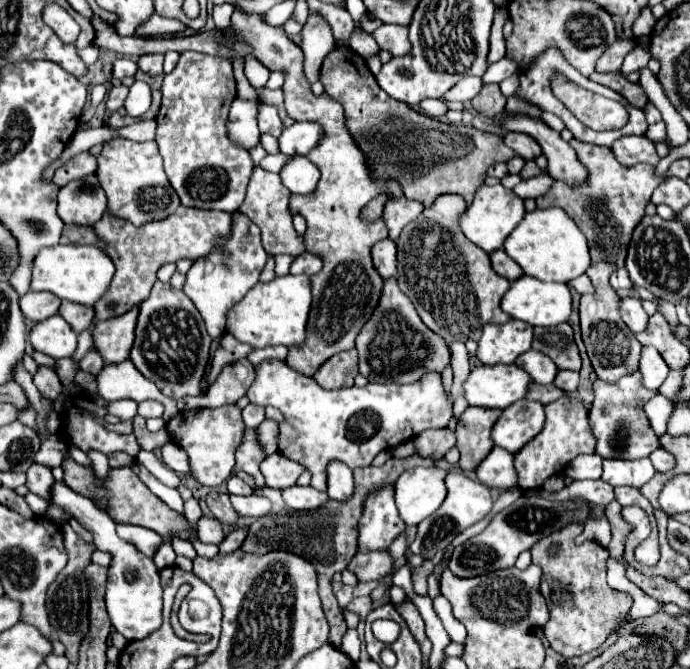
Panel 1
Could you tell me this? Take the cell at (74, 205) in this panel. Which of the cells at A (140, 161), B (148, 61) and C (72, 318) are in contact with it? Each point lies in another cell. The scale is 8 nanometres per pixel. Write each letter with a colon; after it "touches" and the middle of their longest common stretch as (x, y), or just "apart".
A: touches (103, 190)
B: apart
C: apart

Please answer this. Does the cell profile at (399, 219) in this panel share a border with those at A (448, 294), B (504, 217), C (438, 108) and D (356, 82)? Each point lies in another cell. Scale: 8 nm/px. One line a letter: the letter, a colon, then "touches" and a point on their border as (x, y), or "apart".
A: touches (419, 212)
B: apart
C: apart
D: touches (414, 200)

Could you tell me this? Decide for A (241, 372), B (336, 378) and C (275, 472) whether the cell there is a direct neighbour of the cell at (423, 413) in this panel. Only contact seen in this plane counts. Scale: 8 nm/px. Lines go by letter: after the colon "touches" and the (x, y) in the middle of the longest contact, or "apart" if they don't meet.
A: touches (252, 381)
B: touches (329, 389)
C: touches (291, 459)

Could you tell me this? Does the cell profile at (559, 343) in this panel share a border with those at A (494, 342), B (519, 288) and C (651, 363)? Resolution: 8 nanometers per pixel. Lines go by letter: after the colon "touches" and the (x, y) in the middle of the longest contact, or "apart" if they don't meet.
A: touches (532, 337)
B: touches (549, 325)
C: apart

